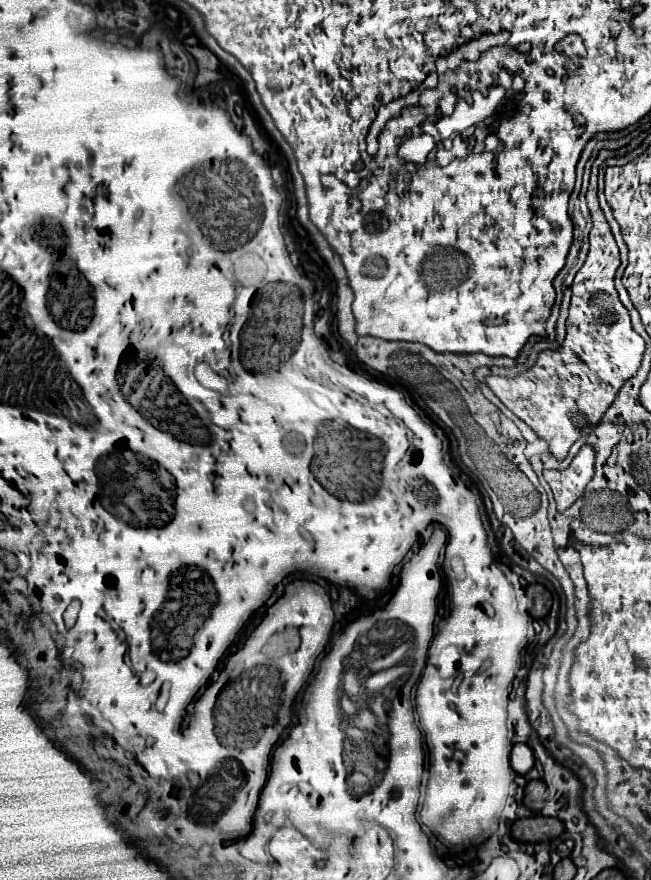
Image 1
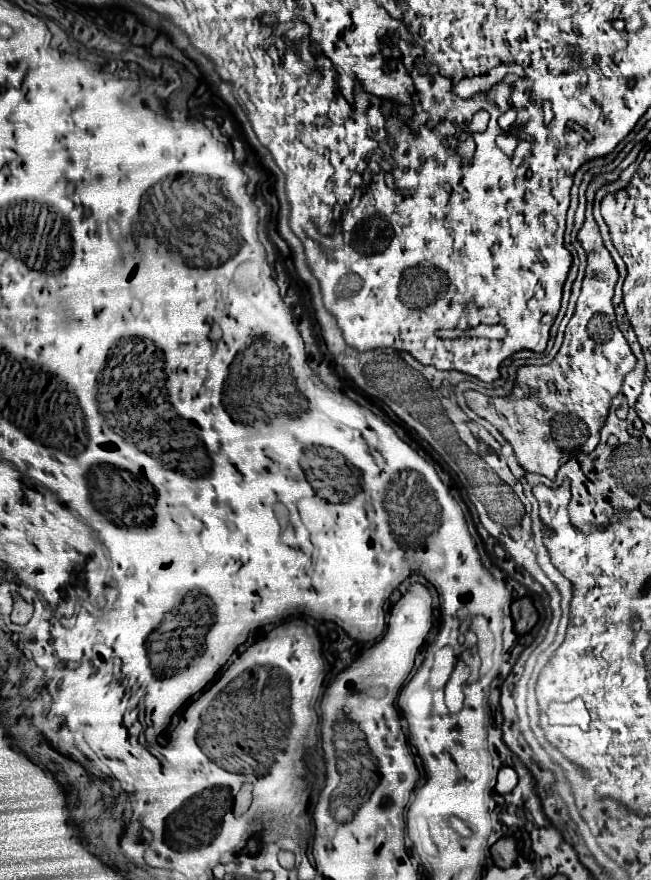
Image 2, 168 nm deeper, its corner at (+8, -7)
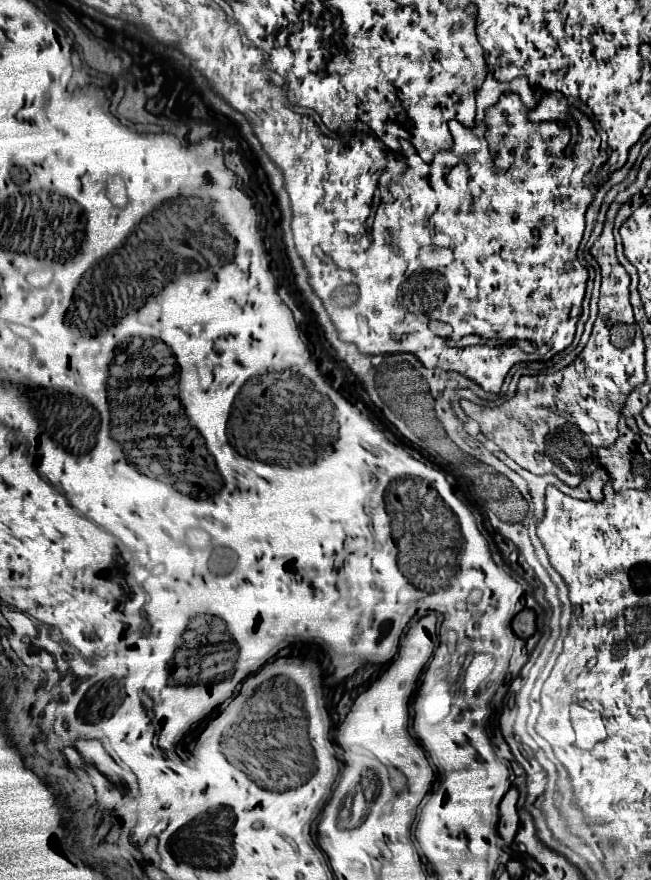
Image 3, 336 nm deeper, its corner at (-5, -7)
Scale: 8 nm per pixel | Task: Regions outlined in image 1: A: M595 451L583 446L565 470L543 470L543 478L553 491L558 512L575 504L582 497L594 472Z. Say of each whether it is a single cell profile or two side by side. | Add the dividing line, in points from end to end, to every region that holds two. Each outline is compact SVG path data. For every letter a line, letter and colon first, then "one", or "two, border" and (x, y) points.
A: one

